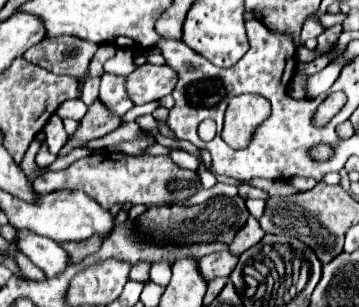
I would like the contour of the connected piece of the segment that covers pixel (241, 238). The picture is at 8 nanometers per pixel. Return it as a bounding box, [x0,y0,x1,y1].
[229,216,265,256]

